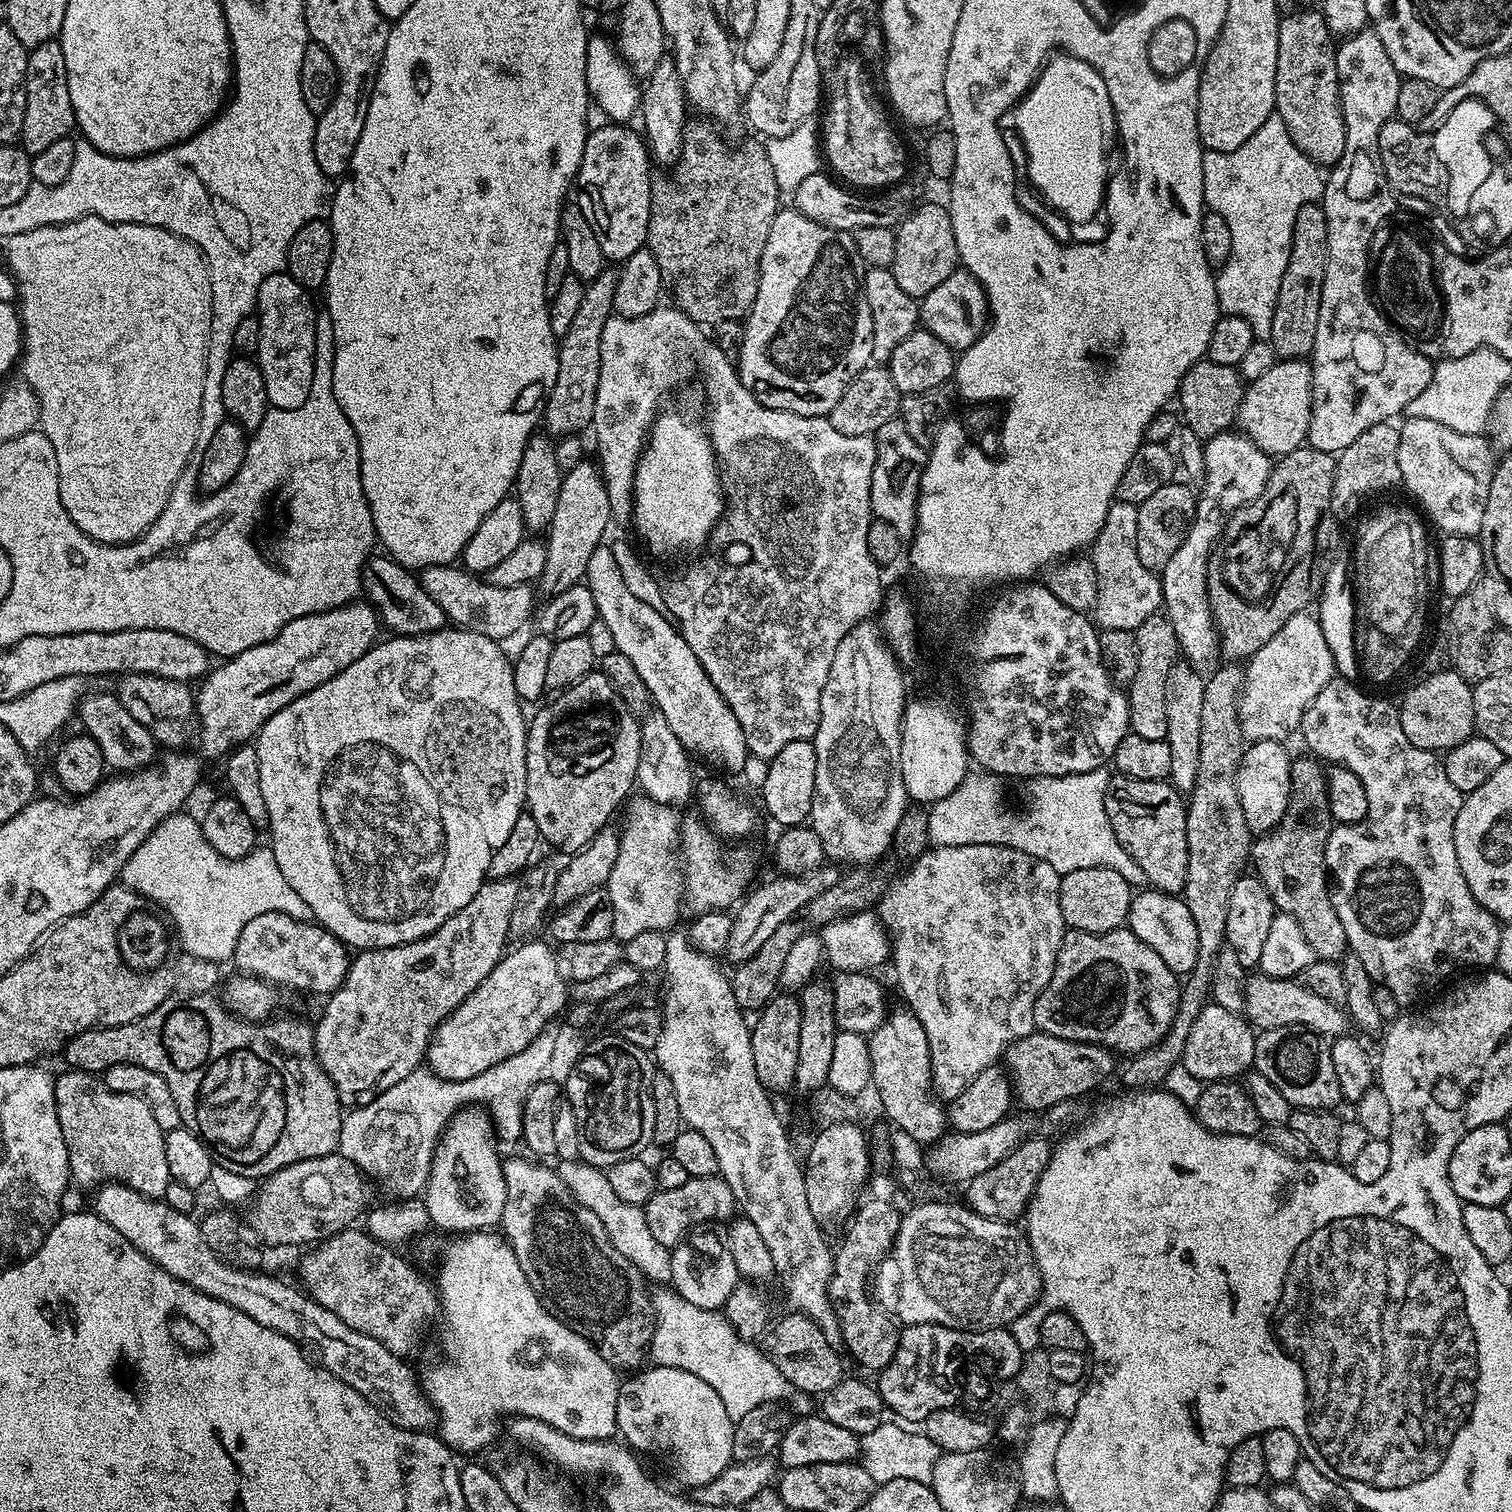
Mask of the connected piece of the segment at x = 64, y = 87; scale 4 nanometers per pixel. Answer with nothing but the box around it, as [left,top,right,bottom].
[19,39,76,157]

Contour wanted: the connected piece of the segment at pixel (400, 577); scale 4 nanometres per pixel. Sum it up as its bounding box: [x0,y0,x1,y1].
[360,554,446,636]

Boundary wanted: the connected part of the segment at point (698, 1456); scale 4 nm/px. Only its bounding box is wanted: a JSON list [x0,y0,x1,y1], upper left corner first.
[616,1366,734,1490]

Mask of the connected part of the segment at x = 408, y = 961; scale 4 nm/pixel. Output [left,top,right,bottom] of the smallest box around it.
[312,878,520,1106]

